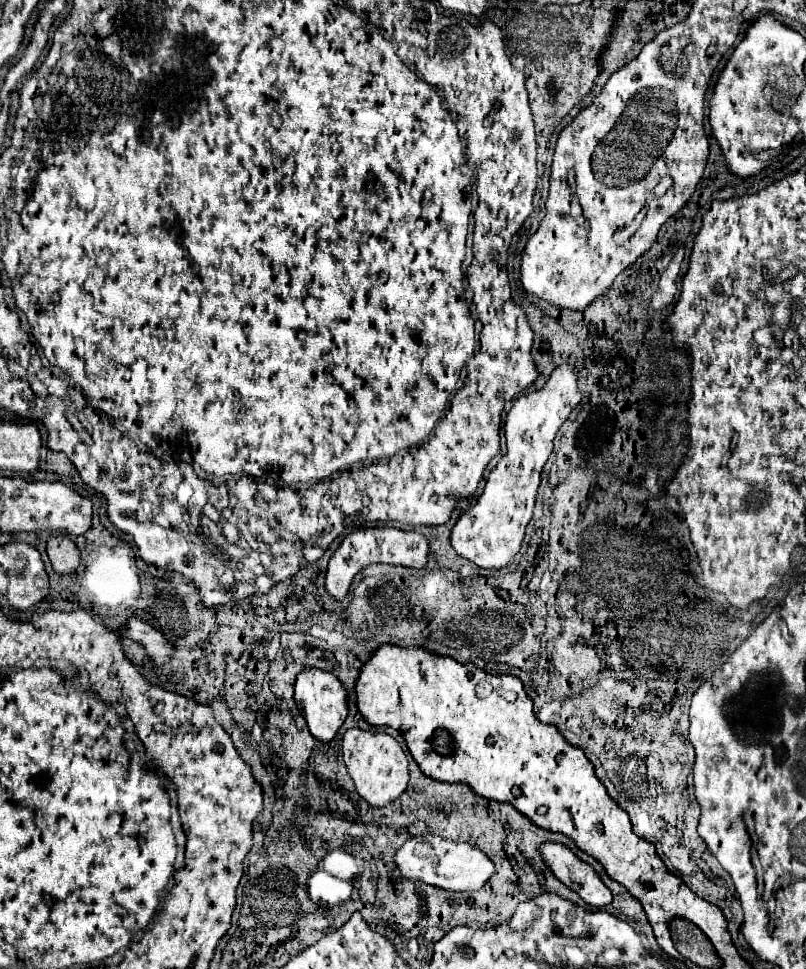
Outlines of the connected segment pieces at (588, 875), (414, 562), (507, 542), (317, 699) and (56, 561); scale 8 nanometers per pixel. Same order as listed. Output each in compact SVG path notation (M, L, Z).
M540 843L542 861L550 867L550 871L574 893L578 893L588 905L604 907L612 903L610 889L602 883L598 873L578 859L564 843Z
M360 529L344 537L342 545L336 549L328 563L328 571L324 577L324 589L334 601L342 601L350 589L352 579L364 567L372 563L401 565L412 569L424 569L428 563L430 545L422 533L416 531L402 531L402 529Z
M560 365L542 389L526 393L512 403L504 425L506 455L492 469L484 493L476 503L470 503L466 513L462 513L450 537L456 553L474 565L484 569L502 569L510 565L514 555L520 551L524 531L534 515L536 491L542 467L552 453L554 435L582 399L582 391L576 383L576 369L572 365Z
M308 669L308 671L302 671L296 679L296 691L294 691L294 699L296 699L296 705L300 707L306 723L308 723L308 729L312 733L314 739L322 741L322 743L330 743L338 729L342 727L344 719L348 717L348 701L346 701L346 689L344 685L328 671L322 671L322 669Z
M52 535L46 543L46 553L56 573L68 575L74 573L80 565L80 553L76 543L66 535Z

